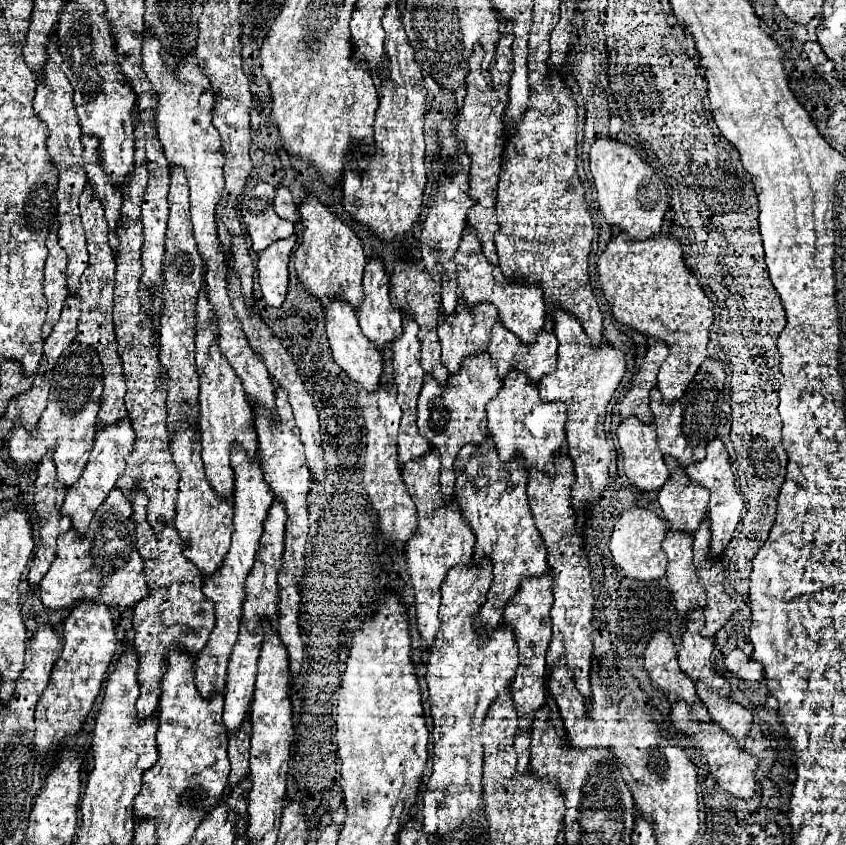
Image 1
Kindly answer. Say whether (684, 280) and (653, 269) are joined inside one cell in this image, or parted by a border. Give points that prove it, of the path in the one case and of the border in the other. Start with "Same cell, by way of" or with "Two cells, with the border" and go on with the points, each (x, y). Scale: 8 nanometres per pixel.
Same cell, by way of (671, 274)

